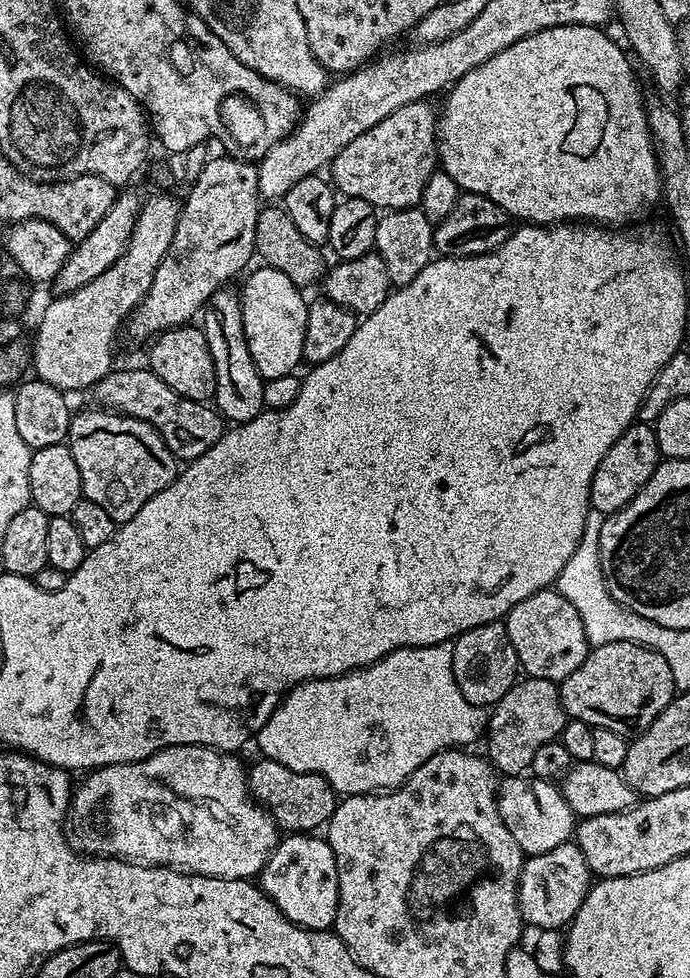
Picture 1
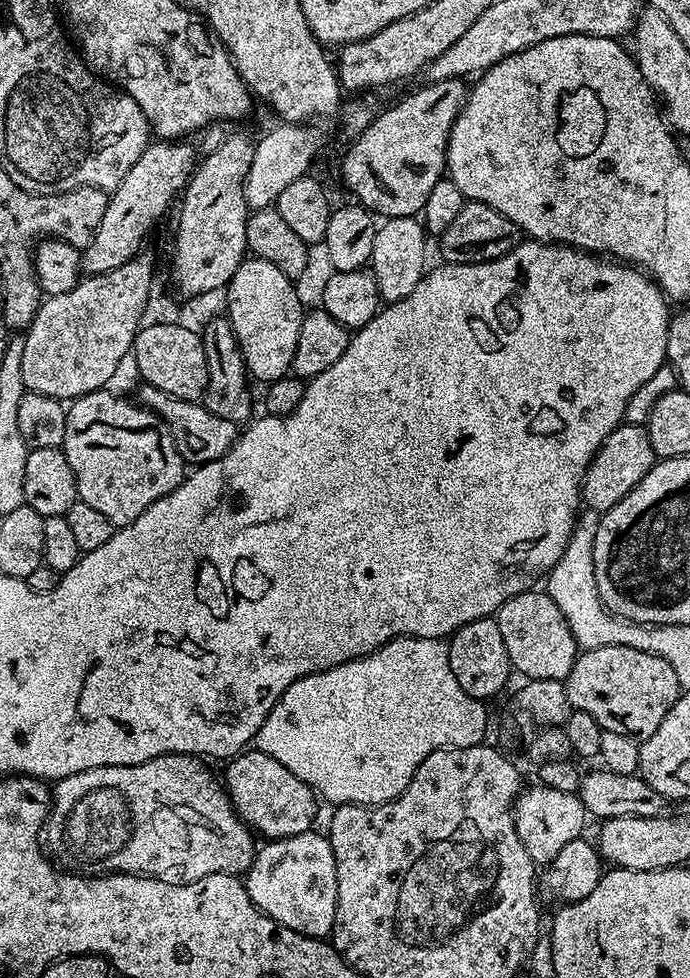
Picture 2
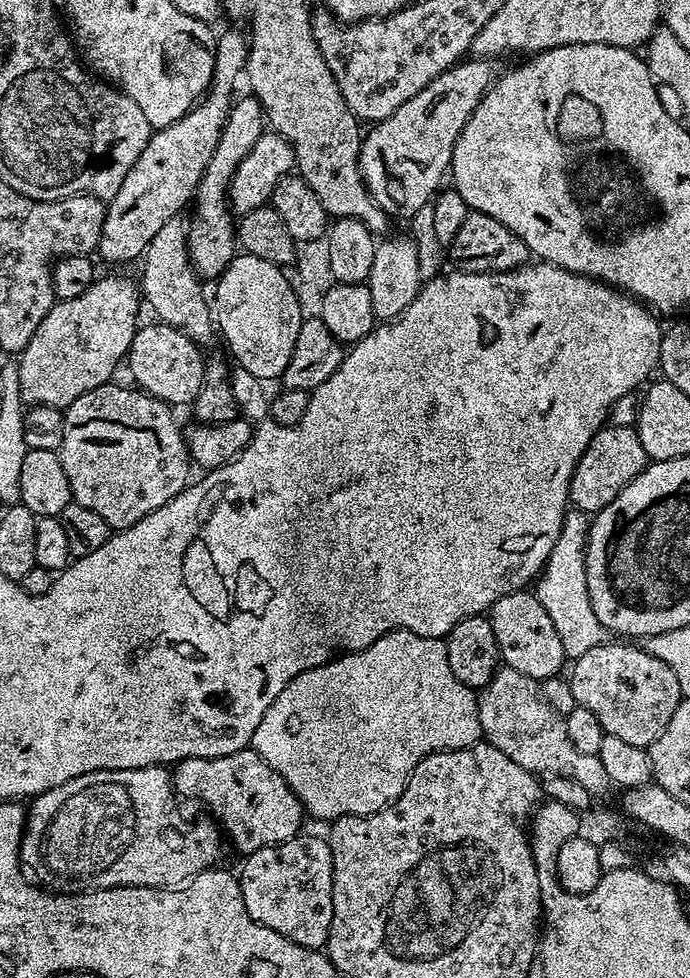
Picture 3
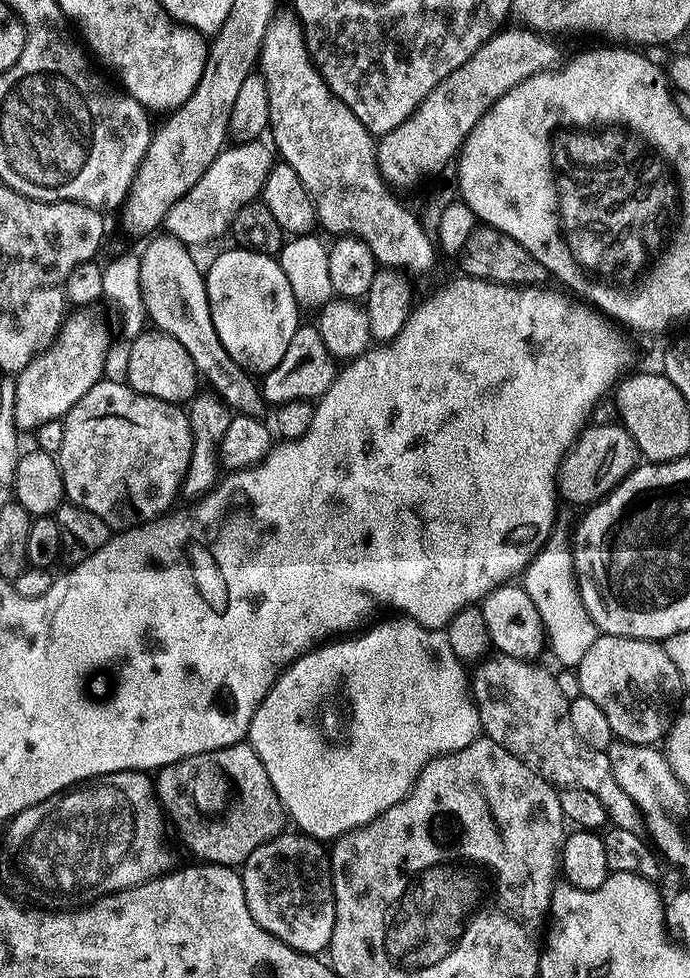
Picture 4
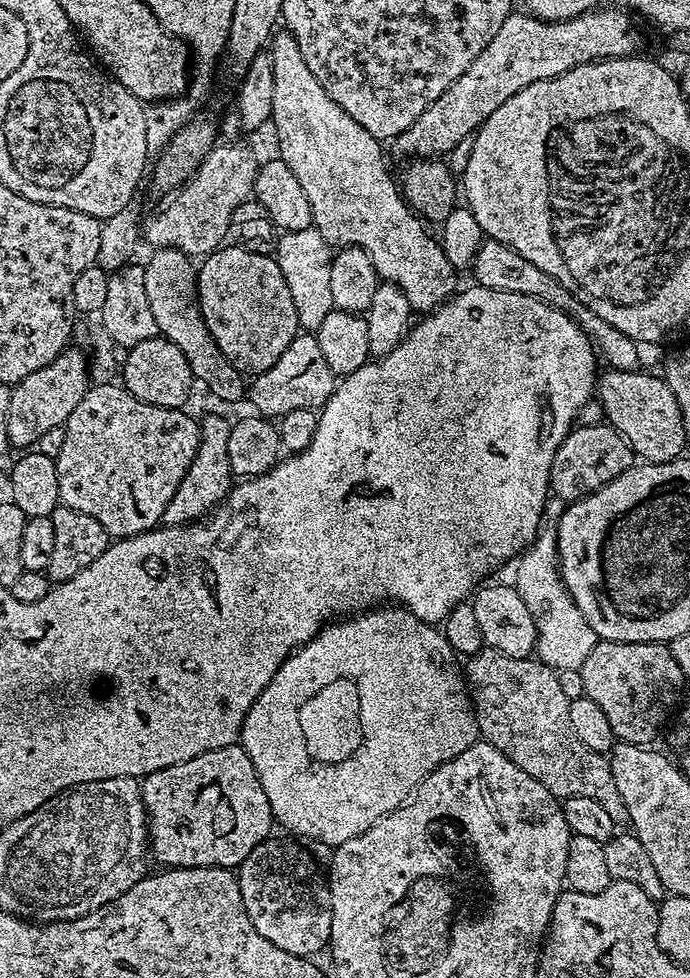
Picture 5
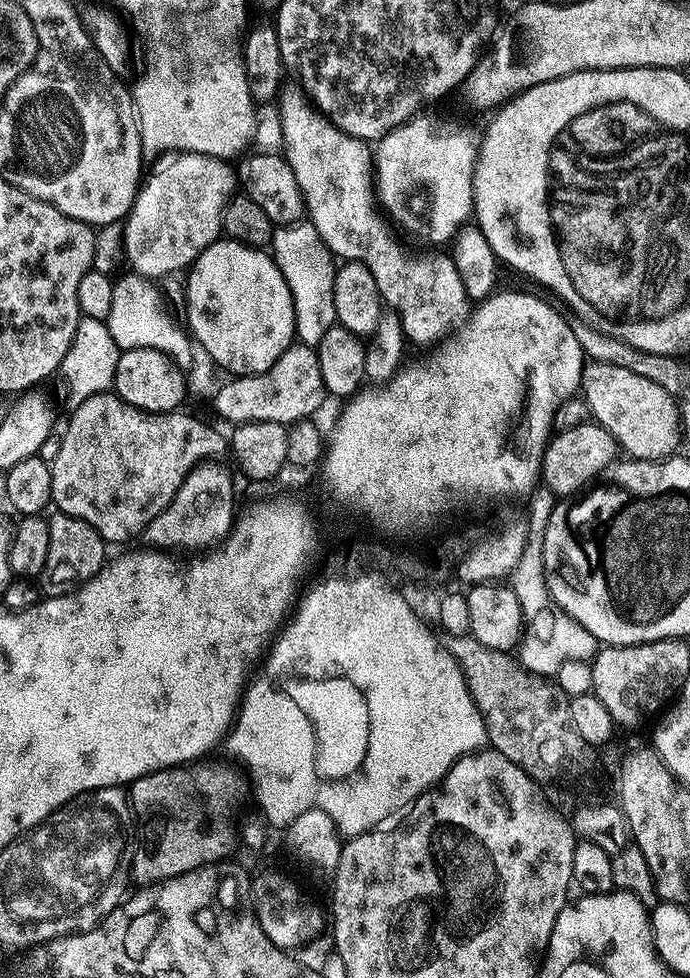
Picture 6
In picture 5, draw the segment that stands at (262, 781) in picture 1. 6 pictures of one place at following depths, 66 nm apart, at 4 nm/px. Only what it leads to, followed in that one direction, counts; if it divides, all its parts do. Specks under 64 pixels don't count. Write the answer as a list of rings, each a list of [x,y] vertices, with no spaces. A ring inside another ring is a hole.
[[[239,743],[227,744],[214,750],[206,750],[206,754],[198,754],[194,758],[186,758],[186,762],[178,762],[174,766],[166,766],[162,770],[149,772],[142,780],[142,791],[144,794],[144,809],[148,812],[150,825],[150,856],[165,869],[170,868],[226,868],[236,870],[247,855],[264,840],[273,835],[274,817],[272,806],[264,793],[264,787],[260,781],[260,775],[256,769],[256,761],[246,754],[246,750]]]

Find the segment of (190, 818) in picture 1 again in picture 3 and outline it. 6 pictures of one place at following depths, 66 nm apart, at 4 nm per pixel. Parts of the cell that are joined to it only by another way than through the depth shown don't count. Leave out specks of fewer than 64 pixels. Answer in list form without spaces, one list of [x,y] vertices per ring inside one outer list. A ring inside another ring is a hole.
[[[159,764],[130,770],[87,772],[60,788],[35,797],[33,804],[36,805],[30,808],[24,837],[20,840],[20,861],[44,886],[55,885],[52,883],[57,876],[62,883],[69,884],[64,886],[72,890],[179,888],[190,883],[198,874],[221,863],[222,832],[215,823],[212,825],[208,820],[196,820],[185,828],[176,828],[176,824],[183,822],[184,816],[180,812],[172,816],[176,808],[175,799],[172,773]]]

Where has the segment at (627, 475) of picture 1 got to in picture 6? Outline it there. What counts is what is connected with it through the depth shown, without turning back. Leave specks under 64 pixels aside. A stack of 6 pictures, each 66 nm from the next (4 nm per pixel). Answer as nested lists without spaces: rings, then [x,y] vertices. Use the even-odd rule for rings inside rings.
[[[585,422],[565,432],[556,432],[549,439],[544,450],[544,460],[540,464],[543,487],[549,488],[558,498],[575,497],[617,463],[616,452],[618,445],[615,438],[598,423]]]

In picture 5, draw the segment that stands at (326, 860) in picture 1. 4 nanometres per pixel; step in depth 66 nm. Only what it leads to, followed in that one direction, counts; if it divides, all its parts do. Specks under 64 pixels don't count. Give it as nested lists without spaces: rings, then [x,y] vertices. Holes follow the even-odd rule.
[[[276,839],[264,840],[240,864],[236,872],[239,892],[258,934],[287,953],[310,958],[329,945],[333,926],[327,877],[304,847]]]

